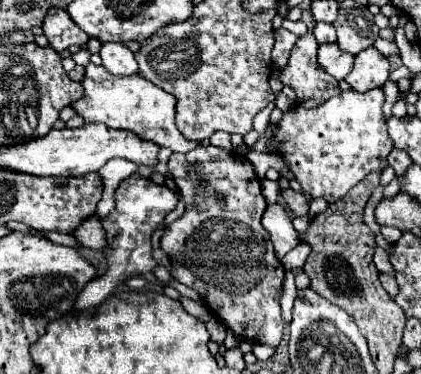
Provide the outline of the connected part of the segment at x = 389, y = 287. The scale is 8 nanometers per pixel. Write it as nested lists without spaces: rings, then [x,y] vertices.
[[[379,272],[379,280],[381,280],[381,286],[389,292],[389,296],[395,298],[395,294],[397,294],[397,282],[395,282],[395,278],[391,274],[387,274],[387,272]]]

